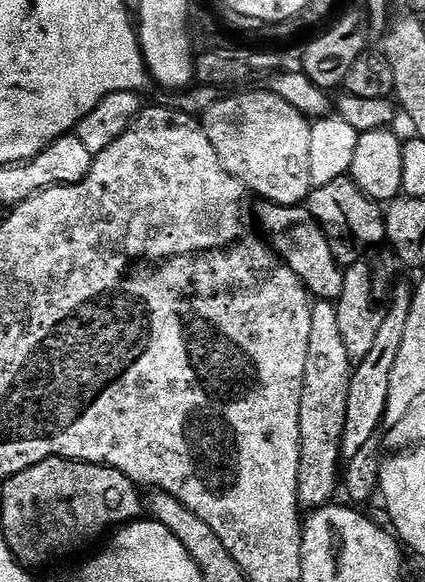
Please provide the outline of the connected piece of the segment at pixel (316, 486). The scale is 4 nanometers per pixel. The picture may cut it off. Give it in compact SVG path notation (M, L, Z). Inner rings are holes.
M319 300L312 307L312 330L308 334L304 386L300 394L298 502L306 510L326 507L335 499L334 491L338 492L340 488L340 465L344 460L342 438L349 386L356 364L348 358L348 349L344 346L336 319L337 313L337 307L328 300Z

